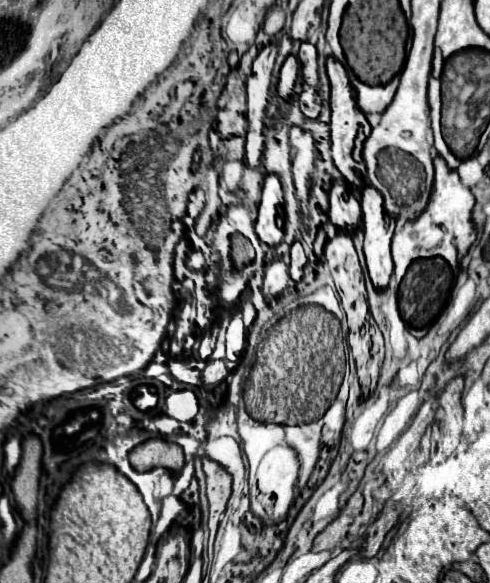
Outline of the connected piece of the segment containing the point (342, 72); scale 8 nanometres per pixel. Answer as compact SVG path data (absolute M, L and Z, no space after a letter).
M335 56L327 58L327 74L329 74L329 80L331 80L331 122L329 122L329 128L331 128L333 162L351 186L361 188L367 180L367 168L365 168L365 162L361 158L355 158L355 154L353 154L355 152L355 138L357 138L359 132L369 136L371 126L369 126L365 114L357 106L357 96L355 96L355 90L353 90L351 82L349 82L345 66Z

